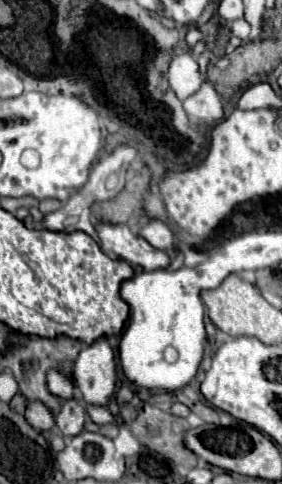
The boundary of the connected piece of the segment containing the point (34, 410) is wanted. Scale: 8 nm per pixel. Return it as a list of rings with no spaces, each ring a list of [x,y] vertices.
[[[29,402],[25,410],[25,420],[37,430],[51,430],[55,426],[53,414],[41,402]]]

